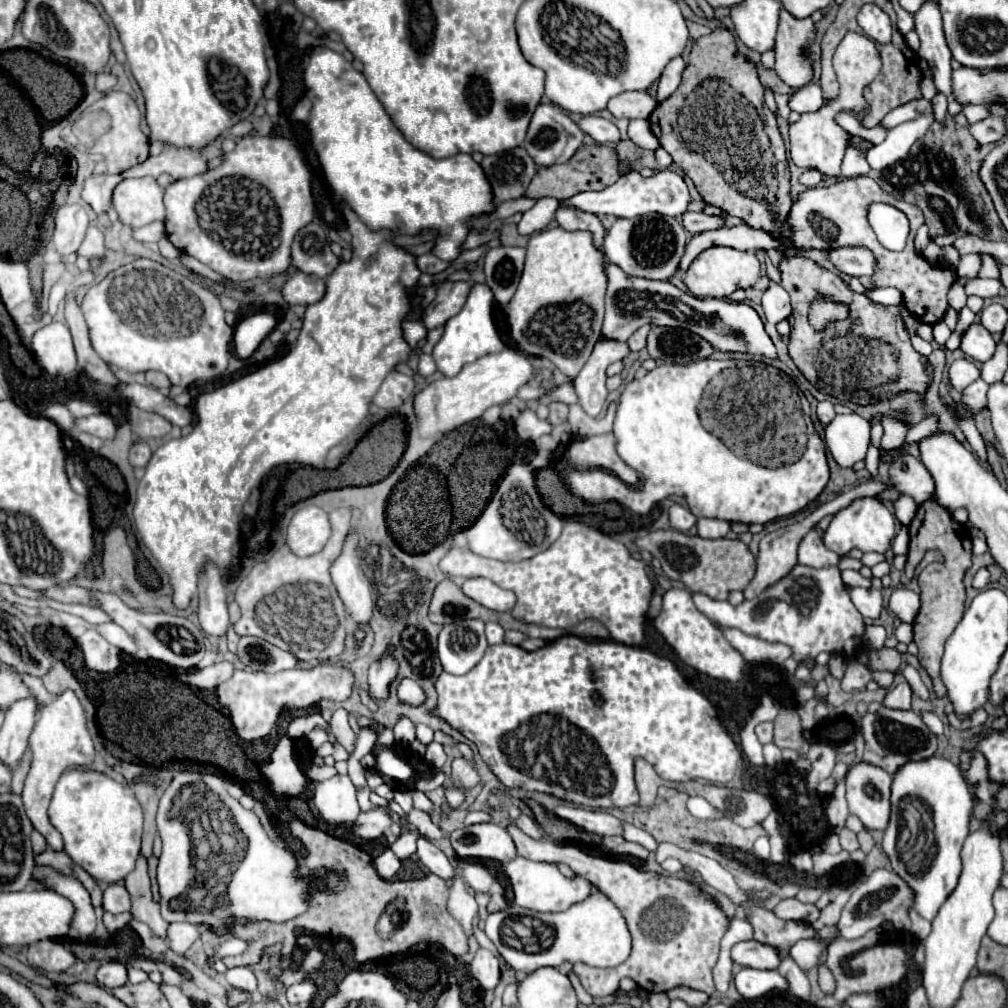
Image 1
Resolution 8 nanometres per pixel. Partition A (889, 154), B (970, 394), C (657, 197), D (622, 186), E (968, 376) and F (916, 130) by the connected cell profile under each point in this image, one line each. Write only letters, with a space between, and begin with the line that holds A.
A F
B
C D
E

